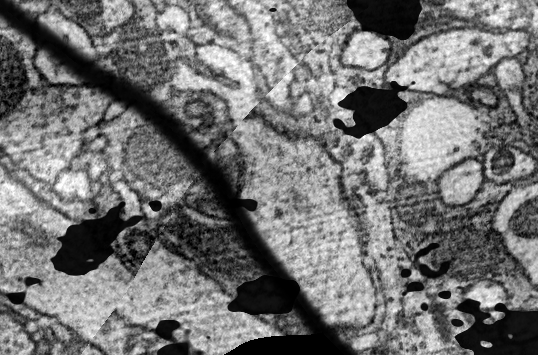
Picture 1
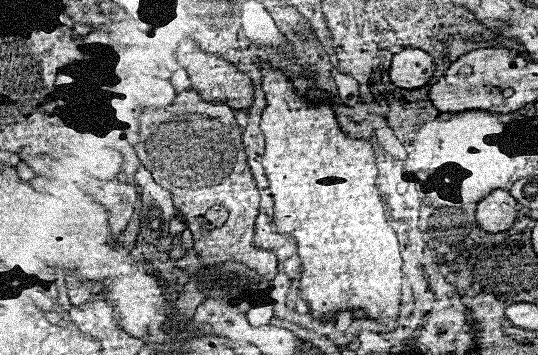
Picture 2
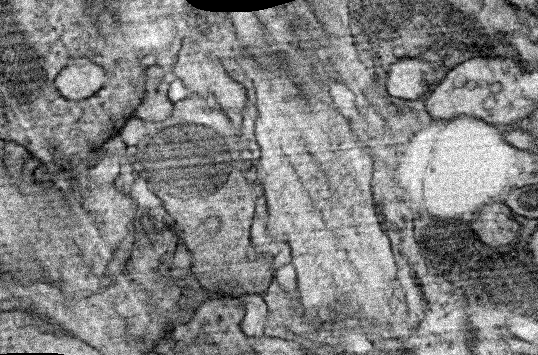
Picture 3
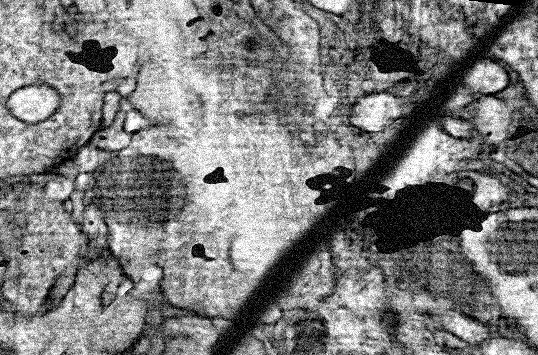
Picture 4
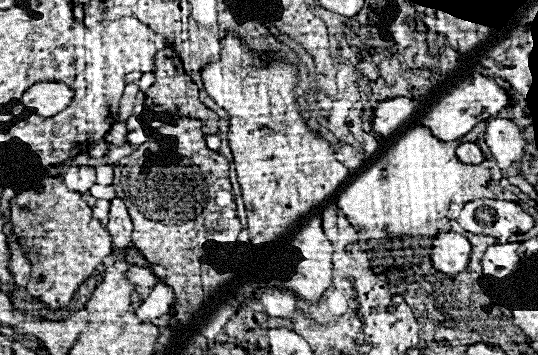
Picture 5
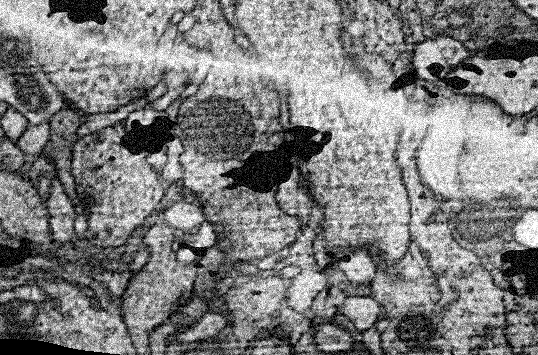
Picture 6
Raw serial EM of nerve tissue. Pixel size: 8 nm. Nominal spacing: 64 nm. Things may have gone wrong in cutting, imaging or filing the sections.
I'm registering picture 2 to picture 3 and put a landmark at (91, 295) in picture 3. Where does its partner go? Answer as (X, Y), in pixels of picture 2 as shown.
(96, 285)

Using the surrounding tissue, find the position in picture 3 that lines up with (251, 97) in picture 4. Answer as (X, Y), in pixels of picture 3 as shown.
(296, 79)

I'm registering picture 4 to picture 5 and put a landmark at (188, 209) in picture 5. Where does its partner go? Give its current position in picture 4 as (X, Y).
(161, 211)

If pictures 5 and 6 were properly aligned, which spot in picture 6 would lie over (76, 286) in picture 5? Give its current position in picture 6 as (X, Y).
(129, 229)

